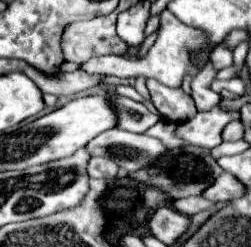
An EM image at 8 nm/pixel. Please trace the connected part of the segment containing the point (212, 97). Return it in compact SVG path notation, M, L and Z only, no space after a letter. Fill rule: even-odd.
M208 61L206 67L194 77L194 81L192 81L192 93L190 95L196 101L198 111L210 111L214 105L220 103L220 95L210 89L210 83L216 79L216 75L218 75L218 71Z

